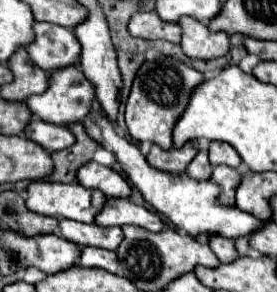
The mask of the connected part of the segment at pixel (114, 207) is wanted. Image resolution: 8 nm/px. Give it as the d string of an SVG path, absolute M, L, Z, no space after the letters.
M107 199L107 207L99 211L95 217L95 223L101 227L111 227L111 225L139 225L149 231L161 231L163 221L157 213L151 213L143 205L135 205L127 199Z

